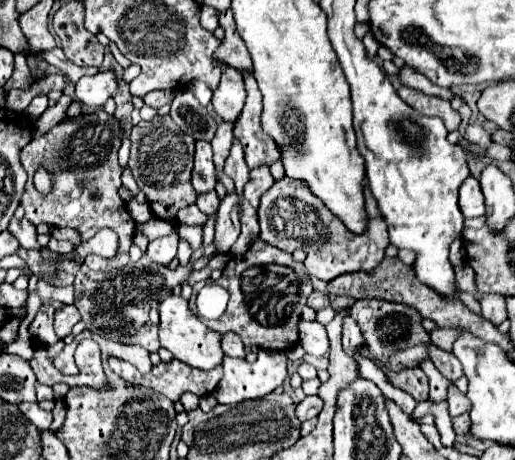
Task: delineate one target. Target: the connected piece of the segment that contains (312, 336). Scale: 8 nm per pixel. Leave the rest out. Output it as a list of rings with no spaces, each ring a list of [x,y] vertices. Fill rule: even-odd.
[[[300,322],[300,346],[306,354],[324,356],[328,352],[328,336],[320,322]]]

